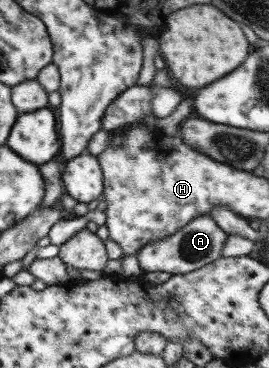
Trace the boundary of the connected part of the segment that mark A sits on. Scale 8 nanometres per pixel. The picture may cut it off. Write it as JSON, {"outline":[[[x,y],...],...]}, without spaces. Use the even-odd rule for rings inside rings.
{"outline":[[[209,214],[194,217],[184,226],[171,237],[149,243],[135,254],[143,273],[165,271],[171,276],[185,274],[219,259],[226,234],[219,229]]]}

